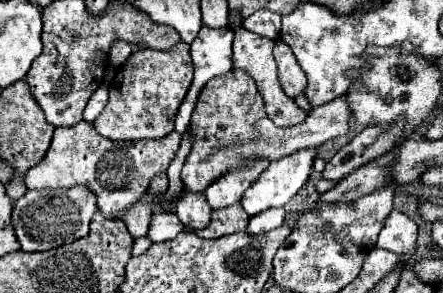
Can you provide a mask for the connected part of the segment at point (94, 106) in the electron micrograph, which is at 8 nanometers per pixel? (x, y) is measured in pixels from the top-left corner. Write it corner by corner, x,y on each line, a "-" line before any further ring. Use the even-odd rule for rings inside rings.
100,85
100,87
94,91
94,95
90,97
90,101
88,101
86,109
84,109
84,119
86,119
88,123
96,121
96,117
104,111
106,101
108,101
108,87
106,87
106,85

